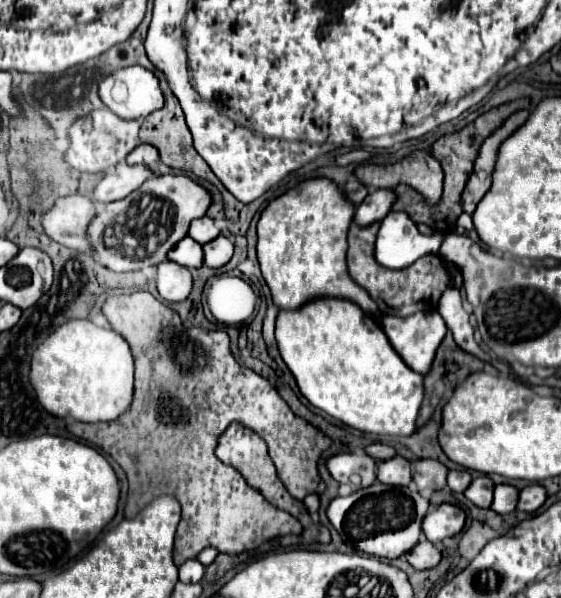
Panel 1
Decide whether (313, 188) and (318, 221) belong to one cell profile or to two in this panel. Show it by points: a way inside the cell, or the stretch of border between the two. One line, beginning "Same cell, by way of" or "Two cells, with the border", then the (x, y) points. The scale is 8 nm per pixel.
Same cell, by way of (313, 205)

